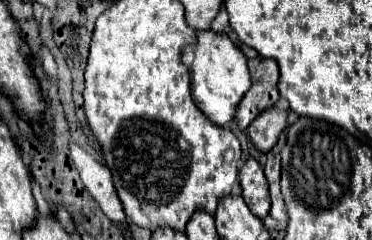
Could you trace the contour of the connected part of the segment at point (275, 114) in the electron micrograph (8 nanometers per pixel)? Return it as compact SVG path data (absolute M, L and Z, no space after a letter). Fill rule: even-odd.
M272 107L272 109L266 109L266 113L258 115L250 123L248 139L260 153L268 153L272 145L276 145L278 135L282 133L284 127L286 127L286 111Z

